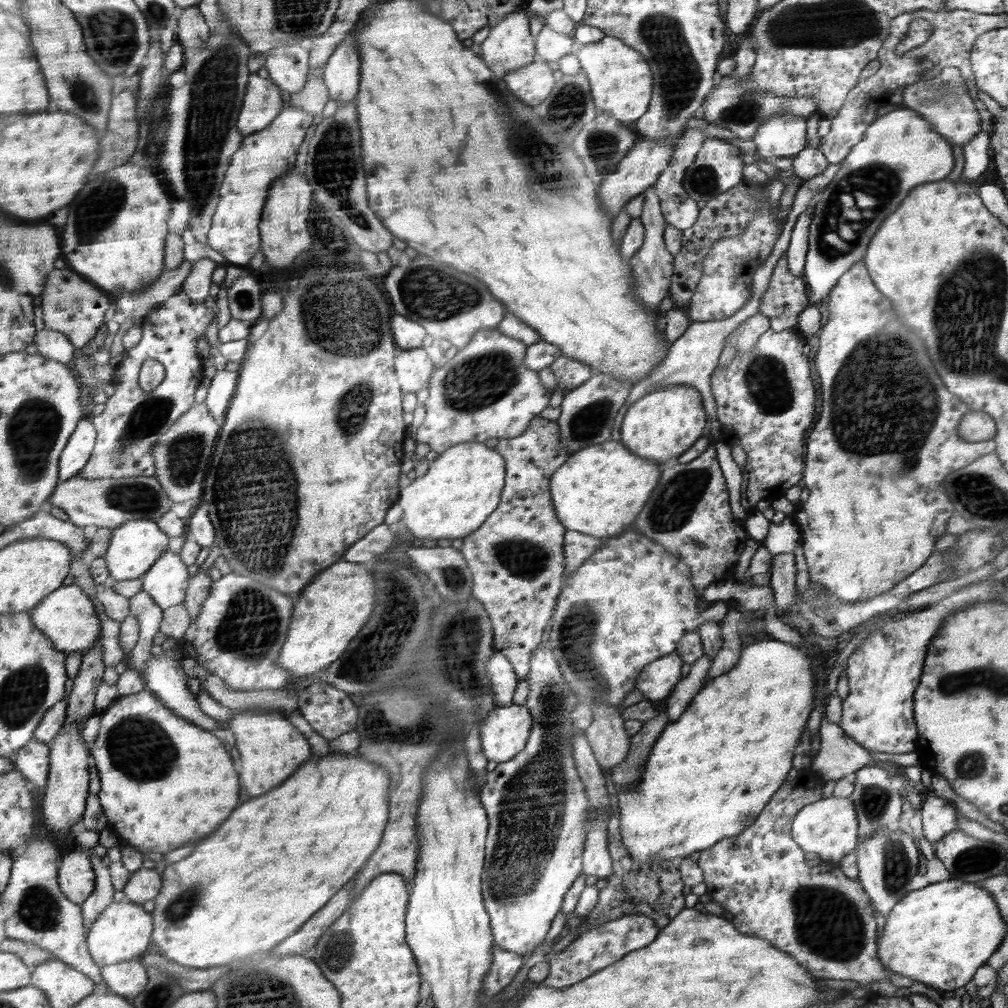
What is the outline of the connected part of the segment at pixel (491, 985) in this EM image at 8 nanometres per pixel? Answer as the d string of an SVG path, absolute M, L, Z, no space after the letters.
M494 943L493 964L481 987L484 994L494 996L500 993L513 982L522 966L522 955Z

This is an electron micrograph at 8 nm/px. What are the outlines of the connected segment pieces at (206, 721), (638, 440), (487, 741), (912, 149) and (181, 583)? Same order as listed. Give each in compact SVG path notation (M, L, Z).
M171 654L152 655L142 670L147 690L154 691L174 713L208 729L218 728L218 720L200 709L196 695L190 689L190 680L184 665Z
M670 384L662 390L644 395L627 410L621 425L621 438L624 446L636 450L640 458L664 462L678 458L688 450L706 428L706 414L700 406L700 391L684 384Z
M512 703L510 706L492 709L480 726L482 754L489 761L508 762L524 749L530 727L532 716L525 705Z
M905 107L878 117L816 198L808 225L808 252L803 272L812 302L828 297L842 274L862 260L866 246L884 218L900 206L912 188L926 182L942 181L950 174L952 164L951 144L932 130L930 122L918 112Z
M168 549L162 559L145 574L144 588L163 609L186 602L192 578L188 566L180 554Z

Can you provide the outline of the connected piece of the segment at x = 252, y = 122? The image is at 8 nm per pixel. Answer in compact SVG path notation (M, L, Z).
M250 74L249 92L246 93L245 108L239 118L239 129L248 136L266 128L278 116L284 105L282 96L270 80Z

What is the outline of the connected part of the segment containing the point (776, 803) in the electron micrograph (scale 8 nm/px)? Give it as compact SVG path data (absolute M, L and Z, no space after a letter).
M804 774L804 778L796 775L796 780L786 779L786 784L777 790L776 796L762 809L756 821L750 823L741 833L723 838L714 846L701 851L697 864L703 870L707 894L712 902L722 905L725 910L722 917L729 919L742 934L766 938L770 946L788 952L806 973L818 980L851 980L859 984L888 982L886 974L890 971L876 958L878 926L872 916L871 898L868 898L865 887L858 878L850 879L844 875L842 869L812 876L810 868L806 866L804 852L793 838L794 817L806 805L822 799L822 780L818 776L816 782L810 774Z

